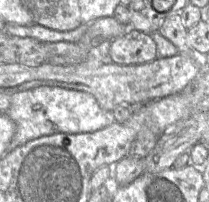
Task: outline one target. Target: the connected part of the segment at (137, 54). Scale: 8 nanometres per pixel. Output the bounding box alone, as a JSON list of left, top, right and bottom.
[109,25,157,65]

